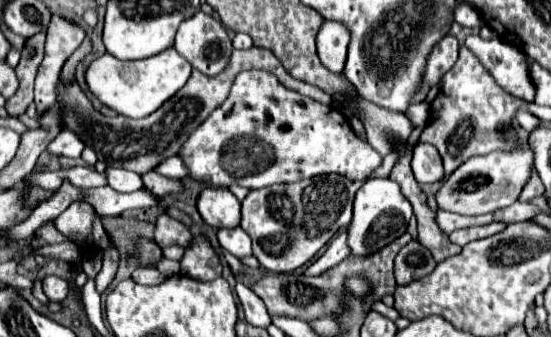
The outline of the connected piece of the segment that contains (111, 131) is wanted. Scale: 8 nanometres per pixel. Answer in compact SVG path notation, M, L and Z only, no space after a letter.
M256 45L246 49L246 51L234 51L232 53L232 63L216 77L204 77L198 71L192 71L190 81L174 95L170 97L170 101L166 101L166 105L162 105L162 109L154 111L150 117L140 119L140 127L136 121L132 119L124 119L124 117L104 117L100 111L94 109L92 101L86 97L86 93L80 89L78 81L70 81L66 83L62 77L58 79L56 85L56 105L62 105L62 129L70 129L72 133L78 133L78 137L84 141L84 145L90 145L92 139L92 149L96 151L100 161L106 161L108 167L124 167L130 169L138 175L152 171L160 161L172 157L178 153L180 145L186 141L186 137L190 135L190 131L194 131L218 105L222 105L222 101L226 101L230 87L234 83L234 77L238 73L242 73L244 69L264 69L270 71L278 77L278 81L282 81L282 85L286 85L288 89L294 89L302 95L308 95L324 105L330 105L330 95L324 93L322 89L296 81L294 77L290 77L290 73L286 73L284 65L266 49L258 49Z

